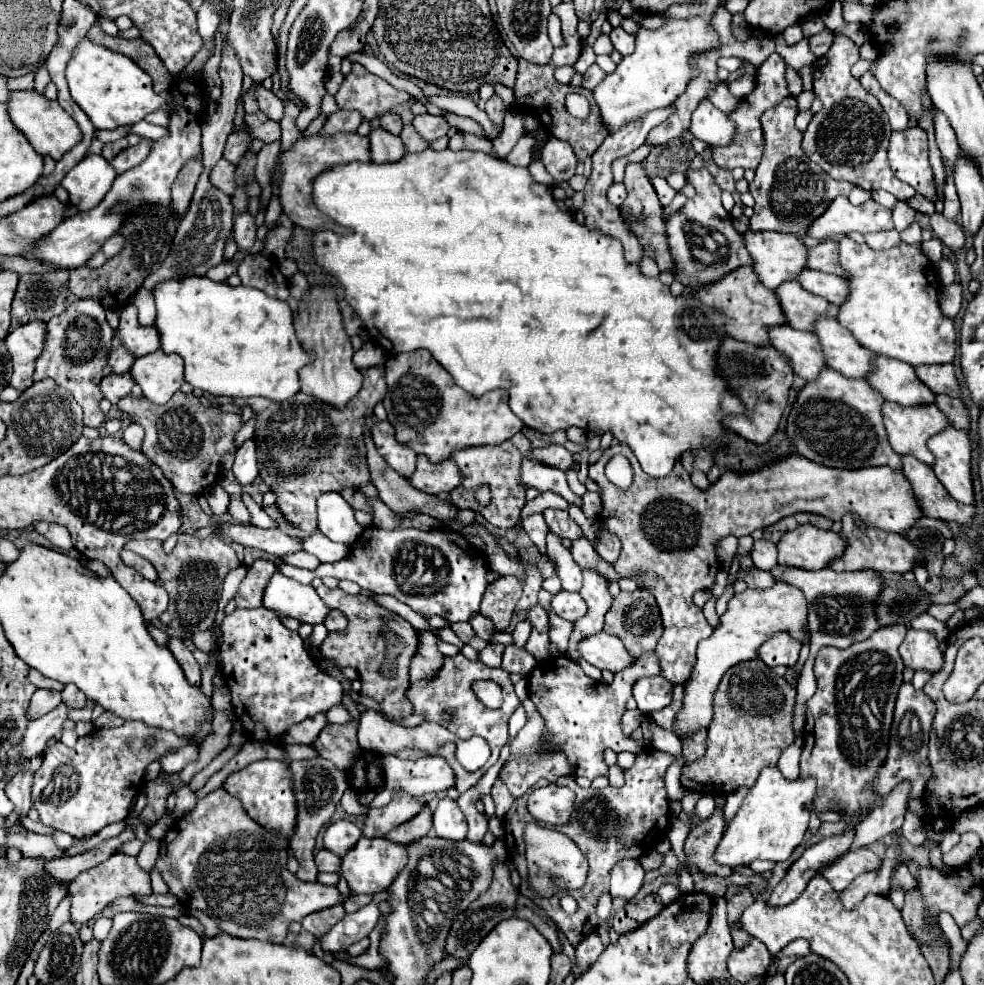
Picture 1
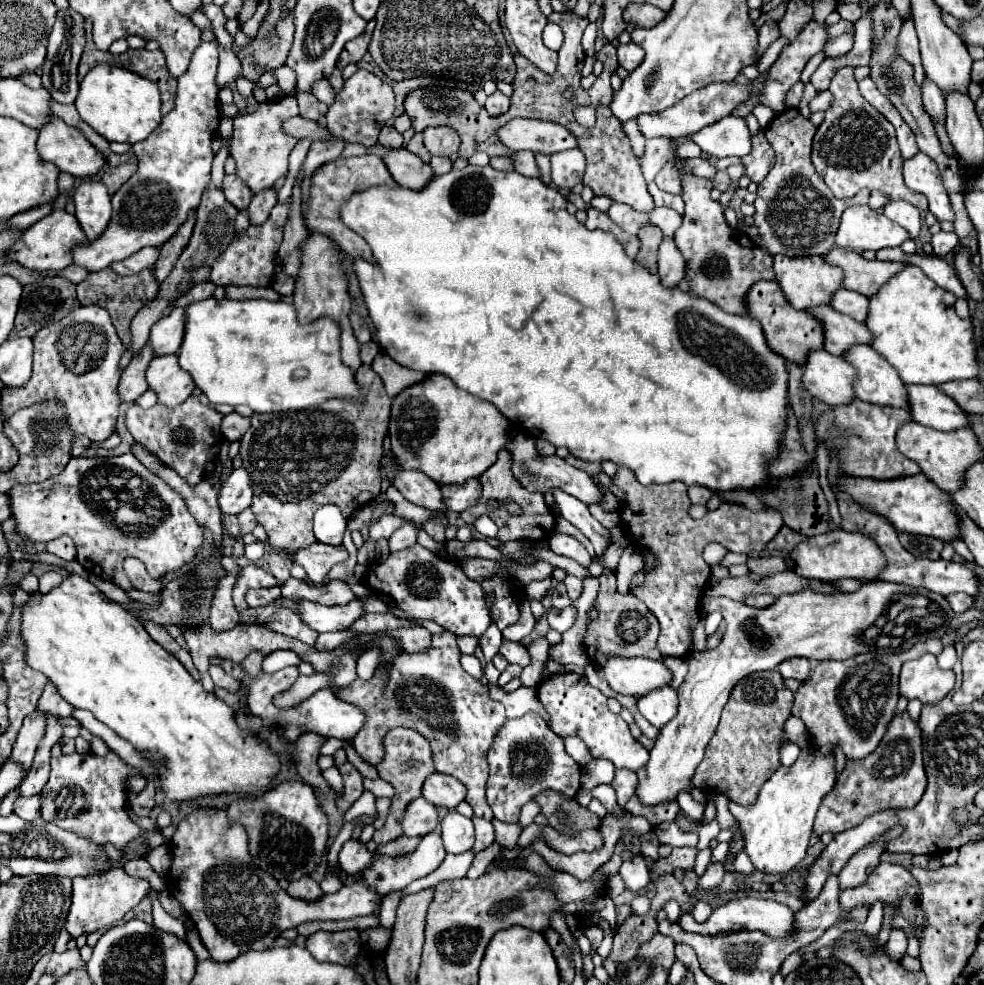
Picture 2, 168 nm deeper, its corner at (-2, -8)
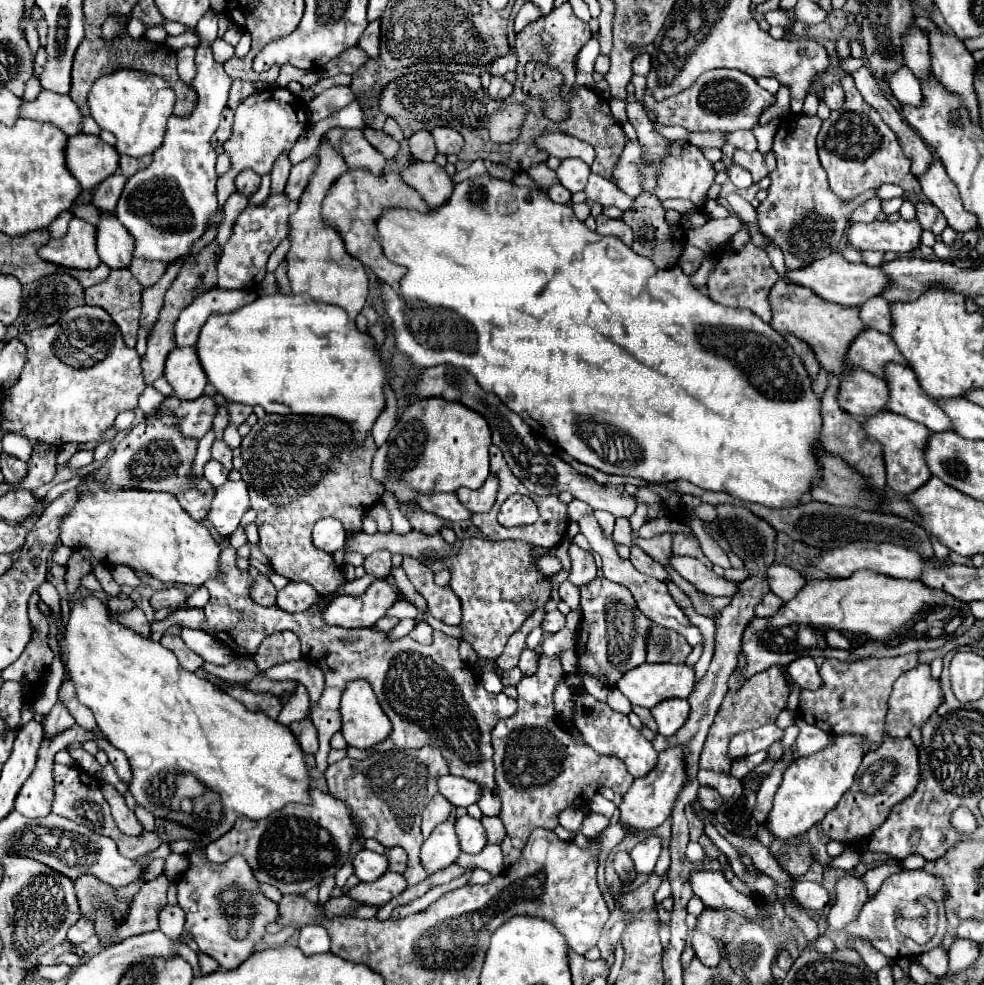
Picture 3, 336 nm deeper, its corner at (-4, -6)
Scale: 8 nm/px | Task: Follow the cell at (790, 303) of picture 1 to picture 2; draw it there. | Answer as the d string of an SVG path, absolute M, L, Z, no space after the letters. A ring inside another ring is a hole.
M829 305L809 307L805 311L823 325L823 347L831 355L839 357L843 351L847 351L849 345L855 343L871 343L871 333L863 323L835 311Z

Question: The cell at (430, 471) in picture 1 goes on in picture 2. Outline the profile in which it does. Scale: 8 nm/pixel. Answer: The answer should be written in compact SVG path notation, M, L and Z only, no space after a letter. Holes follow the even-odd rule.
M467 479L467 483L463 485L441 485L445 507L457 513L471 507L479 499L479 493L481 493L481 485L477 479Z

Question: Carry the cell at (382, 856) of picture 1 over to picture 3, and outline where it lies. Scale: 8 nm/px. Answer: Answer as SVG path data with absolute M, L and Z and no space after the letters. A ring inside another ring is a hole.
M445 821L425 839L421 847L421 861L429 873L437 873L457 861L461 853L455 821Z

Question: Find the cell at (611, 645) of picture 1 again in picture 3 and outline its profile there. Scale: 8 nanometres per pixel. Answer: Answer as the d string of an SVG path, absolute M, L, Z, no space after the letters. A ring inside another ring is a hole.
M643 663L623 675L617 683L617 689L631 701L631 705L651 709L665 699L687 699L693 691L695 669L685 663L673 665L649 665Z

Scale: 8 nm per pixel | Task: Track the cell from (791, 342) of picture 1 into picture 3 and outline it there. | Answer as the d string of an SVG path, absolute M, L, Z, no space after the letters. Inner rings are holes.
M855 367L855 371L845 373L841 379L841 387L839 387L839 405L857 417L873 417L877 415L877 411L887 411L887 399L889 399L889 389L885 385L885 381L881 377L875 377L869 371L863 371L859 367Z

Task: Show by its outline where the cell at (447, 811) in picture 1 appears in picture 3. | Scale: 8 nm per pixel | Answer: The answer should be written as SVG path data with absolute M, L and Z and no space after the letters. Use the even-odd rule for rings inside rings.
M469 815L457 819L457 835L459 835L459 841L461 841L461 849L469 855L481 853L483 847L487 845L485 827L481 825L481 821L477 821Z

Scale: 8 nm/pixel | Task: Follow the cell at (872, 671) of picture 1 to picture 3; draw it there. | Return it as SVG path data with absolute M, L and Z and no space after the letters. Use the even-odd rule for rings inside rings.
M907 653L893 659L859 659L853 663L825 659L819 673L823 687L817 691L799 693L799 711L811 725L827 733L859 733L867 737L871 729L883 729L887 701L897 677L917 665L917 653Z

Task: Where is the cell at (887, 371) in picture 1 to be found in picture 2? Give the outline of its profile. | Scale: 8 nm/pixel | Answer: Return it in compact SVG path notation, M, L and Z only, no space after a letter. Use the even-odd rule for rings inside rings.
M907 387L911 419L939 431L955 431L967 427L965 411L937 387Z

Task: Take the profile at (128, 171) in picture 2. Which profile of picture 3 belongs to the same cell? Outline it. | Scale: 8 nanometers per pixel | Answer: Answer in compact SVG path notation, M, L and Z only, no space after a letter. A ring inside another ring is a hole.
M115 173L115 175L111 175L109 179L105 179L105 181L97 187L97 191L95 191L95 195L93 195L93 205L95 205L99 211L105 211L105 213L115 211L115 205L117 205L119 197L121 197L121 191L123 191L125 181L127 181L127 179L125 179L121 173Z

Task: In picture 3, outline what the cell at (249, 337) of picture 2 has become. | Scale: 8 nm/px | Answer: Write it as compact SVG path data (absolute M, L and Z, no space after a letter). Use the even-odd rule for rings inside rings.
M263 295L259 297L257 301L241 307L239 311L235 313L227 313L227 315L211 315L207 319L207 323L203 325L201 329L201 335L199 335L199 341L197 341L197 353L199 353L199 361L203 365L203 371L209 379L209 383L229 401L235 401L235 403L245 403L245 405L261 405L267 413L279 413L279 415L331 415L331 417L337 417L345 423L351 425L353 429L353 441L365 441L365 437L371 433L377 417L381 415L381 411L385 409L385 391L383 387L389 385L389 373L391 369L381 361L381 355L379 351L375 349L375 341L357 329L357 325L353 321L347 319L347 313L341 309L341 307L335 307L335 305L325 305L325 303L317 303L313 301L311 297L301 297L301 295Z

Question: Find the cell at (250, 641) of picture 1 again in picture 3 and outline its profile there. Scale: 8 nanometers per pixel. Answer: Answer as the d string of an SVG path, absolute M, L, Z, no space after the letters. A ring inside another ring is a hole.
M365 679L349 681L341 698L343 737L351 747L371 749L389 737L391 721L383 713L371 685Z

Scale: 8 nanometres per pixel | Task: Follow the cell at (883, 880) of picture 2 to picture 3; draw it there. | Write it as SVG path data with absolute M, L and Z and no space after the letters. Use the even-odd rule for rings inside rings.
M923 869L899 871L899 873L891 875L891 877L883 883L883 887L879 889L877 897L869 899L869 901L863 905L861 915L859 915L853 923L849 923L849 925L845 927L845 931L847 931L849 935L855 935L855 937L859 937L859 939L869 941L877 951L881 951L881 953L887 955L887 957L899 959L899 957L909 957L909 955L927 953L927 951L935 949L937 945L941 945L941 941L943 941L943 937L945 937L945 933L947 933L947 921L945 921L945 917L943 917L943 915L945 915L943 905L945 905L945 897L947 897L947 895L949 895L949 893L947 893L945 883L941 881L941 877L931 875L931 873L923 871ZM921 897L931 897L931 899L935 899L935 901L937 901L937 907L939 907L939 927L937 927L937 935L935 935L929 943L925 943L925 945L917 945L913 939L909 939L909 937L905 937L903 933L899 933L897 927L895 927L895 917L897 917L897 915L909 919L909 917L913 917L913 915L927 913L927 909L919 903Z

